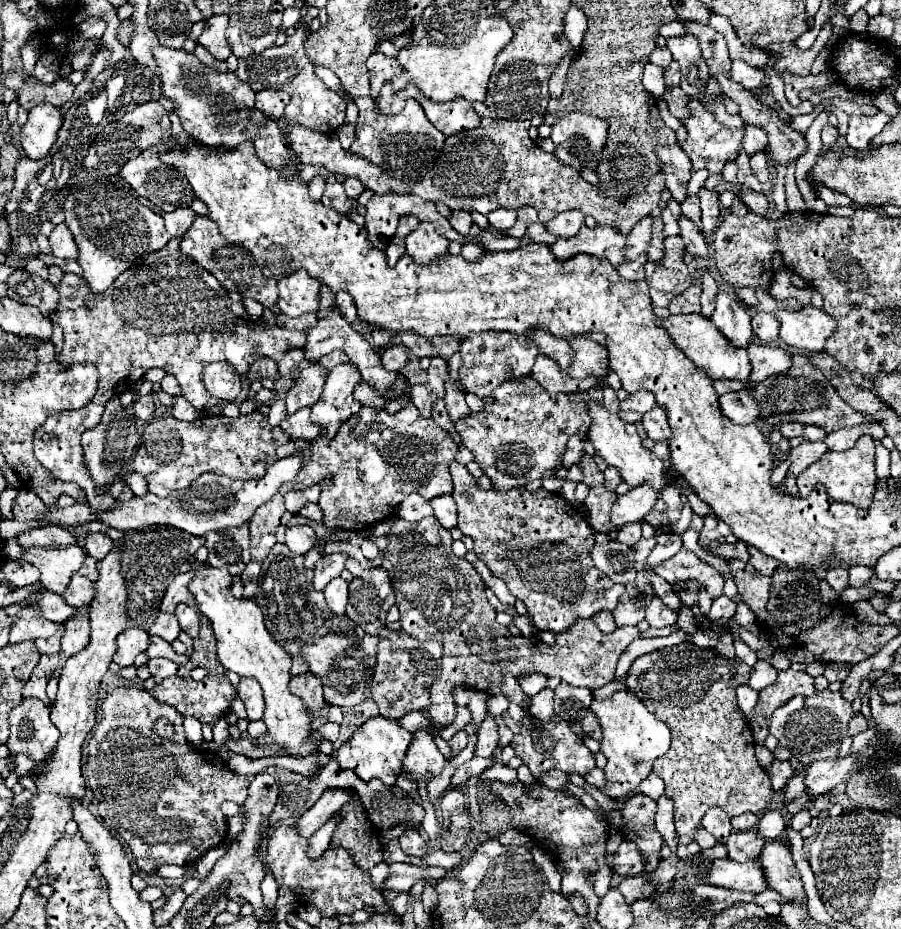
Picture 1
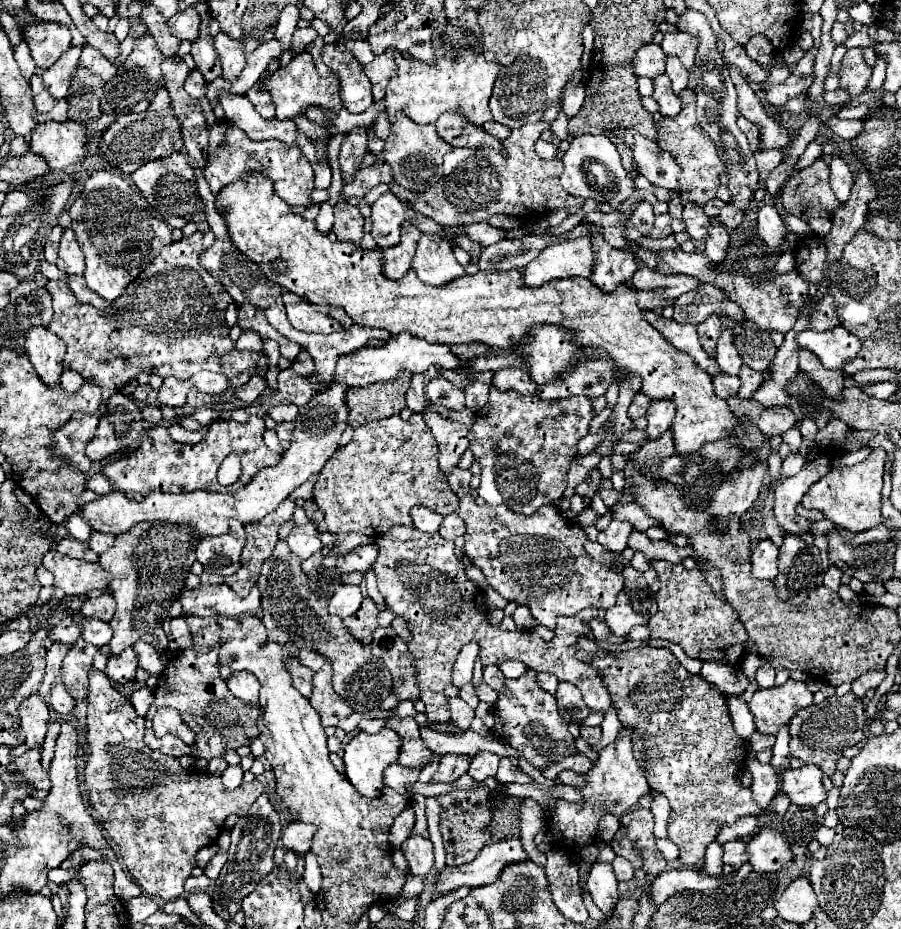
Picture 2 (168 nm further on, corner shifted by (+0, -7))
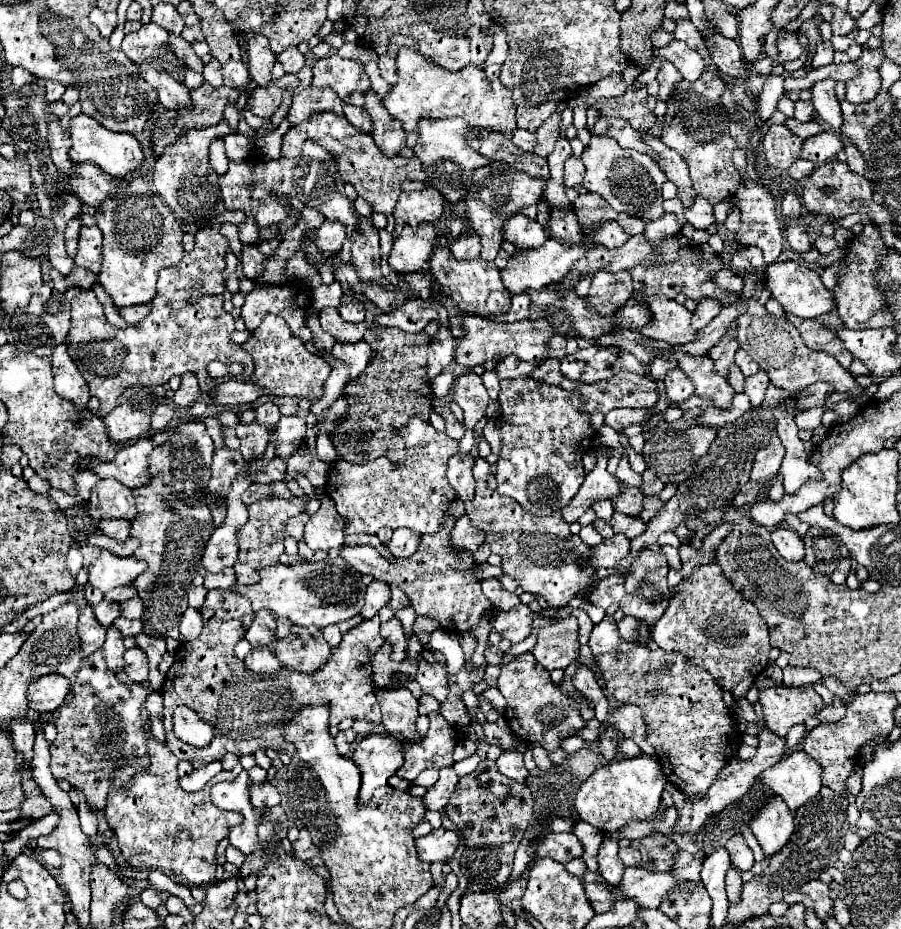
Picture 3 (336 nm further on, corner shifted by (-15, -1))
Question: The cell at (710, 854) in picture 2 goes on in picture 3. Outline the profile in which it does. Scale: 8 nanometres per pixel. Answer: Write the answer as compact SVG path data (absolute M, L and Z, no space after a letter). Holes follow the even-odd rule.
M731 866L727 870L727 896L729 896L729 902L739 900L739 896L741 896L741 884L743 884L741 870L735 868L735 866Z

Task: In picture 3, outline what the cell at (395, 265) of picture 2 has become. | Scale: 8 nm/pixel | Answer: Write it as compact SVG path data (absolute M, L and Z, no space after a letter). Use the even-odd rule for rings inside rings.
M421 224L417 232L403 232L395 238L393 250L389 254L389 266L397 272L419 272L427 264L431 256L431 248L435 246L435 230L433 224Z

